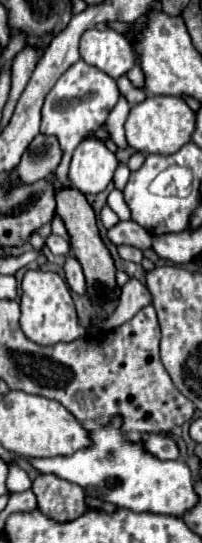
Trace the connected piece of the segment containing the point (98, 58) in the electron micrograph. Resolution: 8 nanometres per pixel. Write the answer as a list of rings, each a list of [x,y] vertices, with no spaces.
[[[110,28],[86,30],[80,38],[80,56],[112,78],[120,78],[134,66],[130,40]]]

